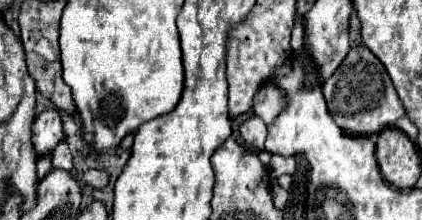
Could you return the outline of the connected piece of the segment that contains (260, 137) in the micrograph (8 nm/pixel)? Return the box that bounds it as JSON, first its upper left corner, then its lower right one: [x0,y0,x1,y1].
[238,116,266,150]

